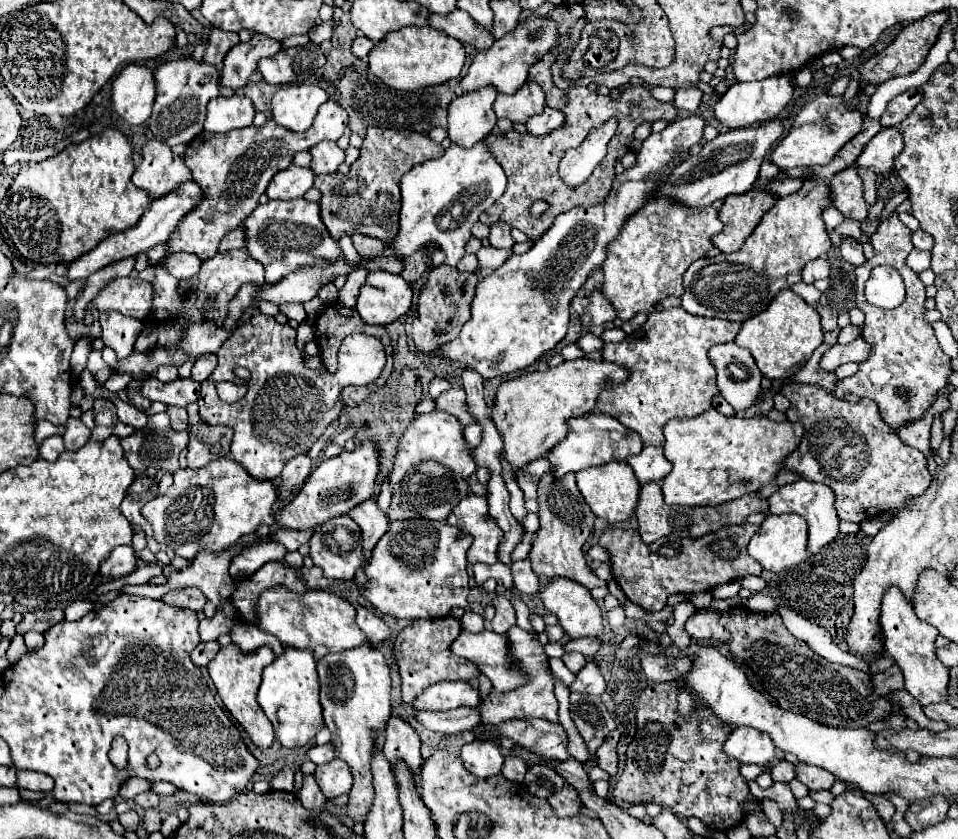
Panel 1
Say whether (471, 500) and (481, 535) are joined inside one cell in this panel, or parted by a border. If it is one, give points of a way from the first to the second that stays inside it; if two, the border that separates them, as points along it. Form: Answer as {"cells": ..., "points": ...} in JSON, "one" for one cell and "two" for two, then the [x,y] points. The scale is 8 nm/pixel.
{"cells":"one","points":[[474,518]]}

